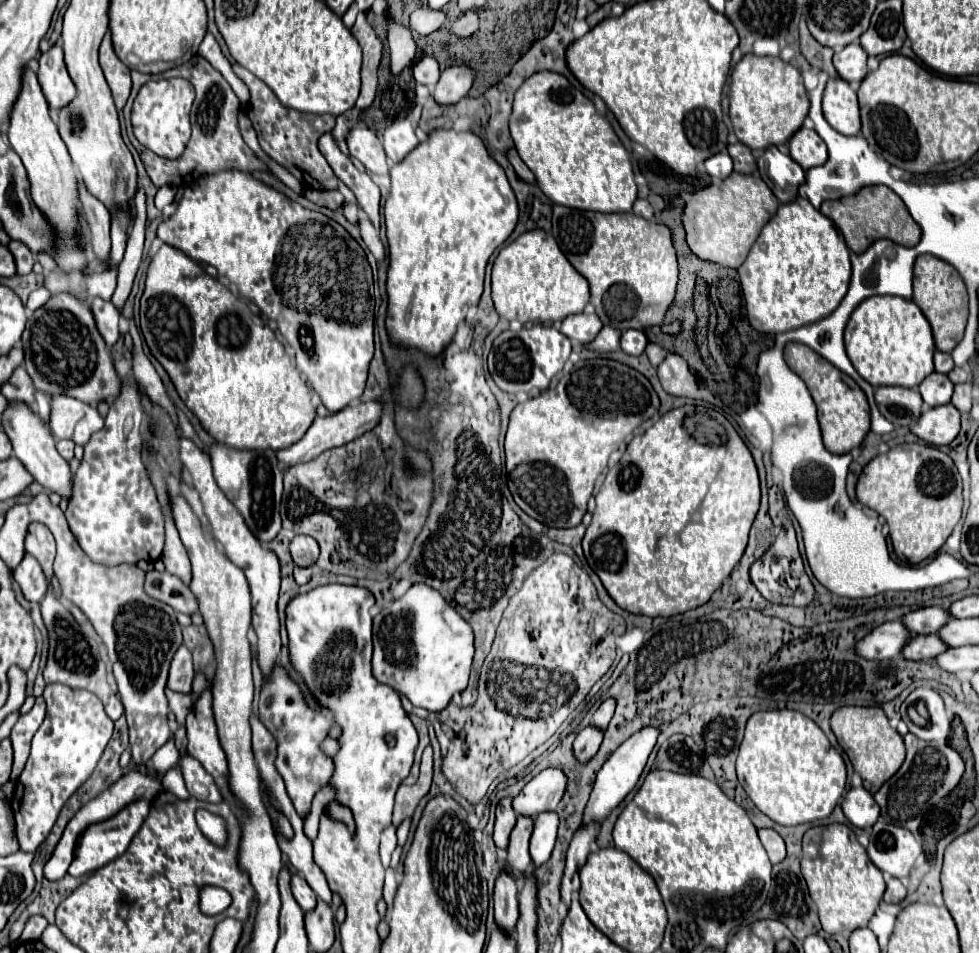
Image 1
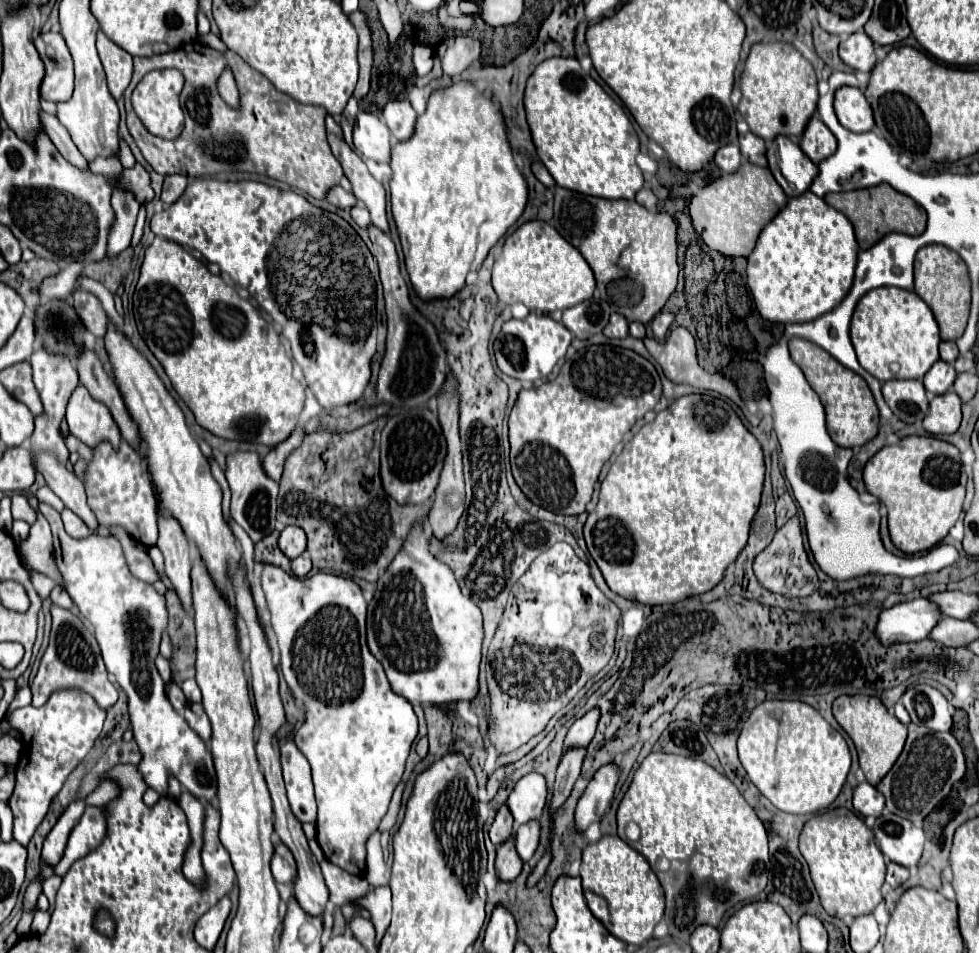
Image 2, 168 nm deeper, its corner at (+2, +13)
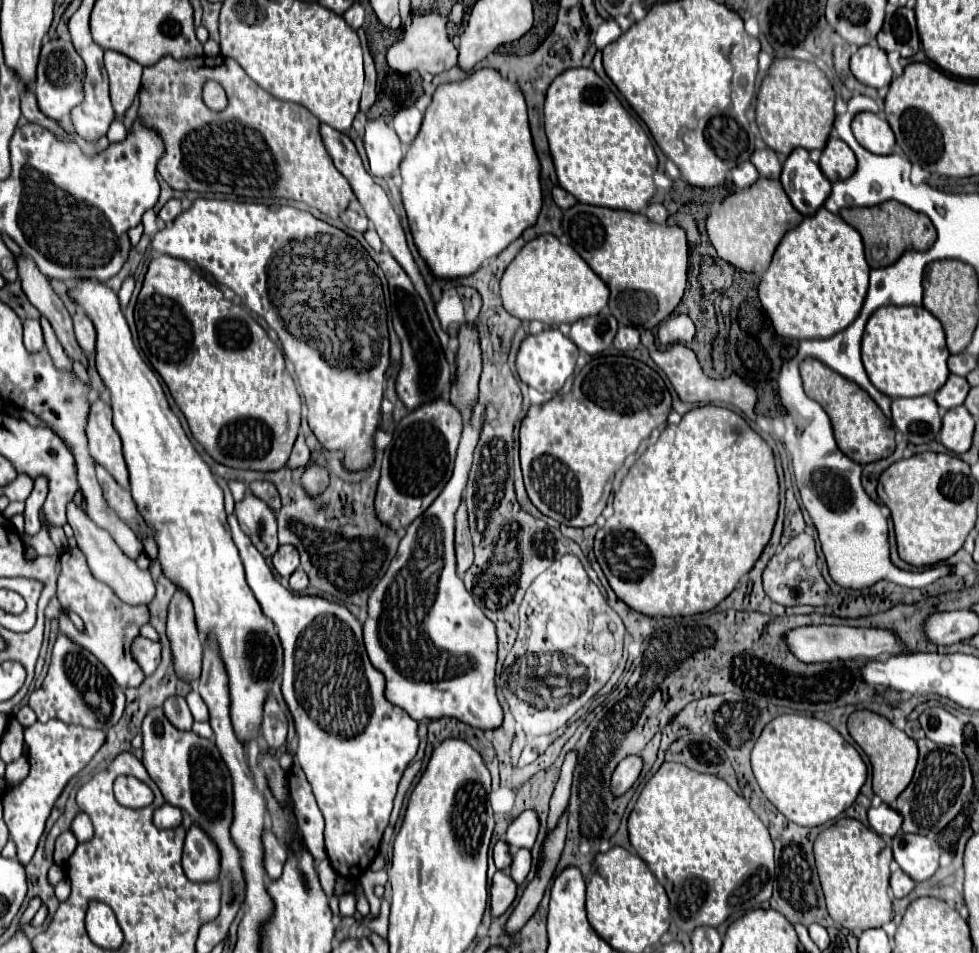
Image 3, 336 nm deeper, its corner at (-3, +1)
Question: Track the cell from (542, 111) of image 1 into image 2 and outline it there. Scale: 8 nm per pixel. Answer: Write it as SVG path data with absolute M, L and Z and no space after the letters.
M551 57L539 63L527 79L523 103L537 155L559 187L605 199L635 199L635 193L643 187L643 173L635 163L639 155L639 137L623 107L591 77L581 73L581 65L575 57Z

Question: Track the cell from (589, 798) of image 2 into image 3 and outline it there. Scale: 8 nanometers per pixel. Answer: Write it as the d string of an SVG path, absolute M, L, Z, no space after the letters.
M630 755L624 761L620 761L618 769L614 771L610 789L614 789L616 795L626 793L636 783L636 779L638 779L638 775L642 771L642 765L644 765L644 761L642 761L640 755Z

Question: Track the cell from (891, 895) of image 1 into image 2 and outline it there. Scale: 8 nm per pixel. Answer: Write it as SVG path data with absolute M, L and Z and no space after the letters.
M887 861L887 883L891 887L899 887L909 879L909 869L903 865L897 865L893 861Z

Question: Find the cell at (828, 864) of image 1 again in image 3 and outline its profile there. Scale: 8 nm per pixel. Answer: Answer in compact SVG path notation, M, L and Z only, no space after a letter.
M838 819L832 827L818 835L814 855L828 913L836 923L854 931L882 927L892 921L892 901L888 897L892 849L878 833L856 819Z

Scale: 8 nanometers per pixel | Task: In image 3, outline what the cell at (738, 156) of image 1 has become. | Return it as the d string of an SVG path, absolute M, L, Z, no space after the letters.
M756 149L756 151L754 151L754 157L752 157L750 161L752 161L754 167L758 169L760 177L780 179L782 163L780 163L776 151L772 151L772 149Z

